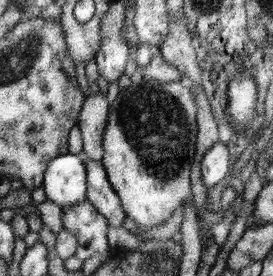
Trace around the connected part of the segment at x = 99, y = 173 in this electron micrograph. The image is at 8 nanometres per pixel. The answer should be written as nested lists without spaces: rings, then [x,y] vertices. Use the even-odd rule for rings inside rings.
[[[81,152],[88,168],[88,196],[87,200],[91,201],[96,209],[108,218],[108,225],[111,227],[122,227],[126,213],[124,212],[123,203],[120,196],[109,183],[105,168],[101,161],[88,159],[86,153]]]

